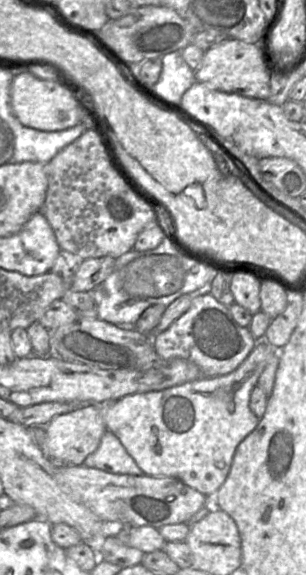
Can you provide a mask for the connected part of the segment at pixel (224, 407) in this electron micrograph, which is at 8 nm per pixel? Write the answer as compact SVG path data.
M265 339L258 340L248 357L227 375L202 377L161 391L127 395L112 403L100 405L103 408L105 426L120 440L145 475L176 478L208 497L217 493L223 485L237 446L260 421L250 409L250 396L275 352L276 348Z

